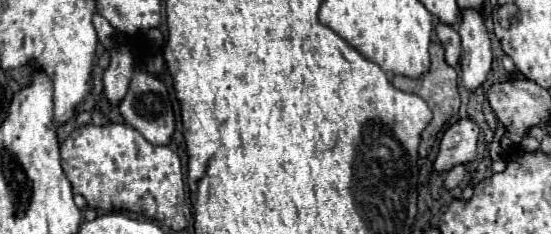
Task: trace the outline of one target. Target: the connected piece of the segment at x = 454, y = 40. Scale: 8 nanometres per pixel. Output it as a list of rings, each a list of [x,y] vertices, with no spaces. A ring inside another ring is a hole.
[[[437,24],[435,26],[437,30],[437,36],[445,48],[445,60],[449,66],[457,66],[459,62],[459,56],[461,56],[461,38],[457,34],[457,30],[453,26],[447,26],[447,24]]]

